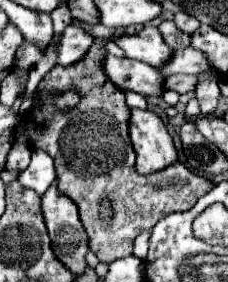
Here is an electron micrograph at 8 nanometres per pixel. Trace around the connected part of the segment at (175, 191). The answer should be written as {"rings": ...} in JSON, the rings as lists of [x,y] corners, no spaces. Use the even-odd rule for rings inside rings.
{"rings":[[[92,44],[88,48],[88,52],[84,54],[84,58],[78,60],[76,64],[54,66],[40,80],[32,108],[26,114],[22,114],[22,120],[20,120],[22,126],[20,126],[18,136],[26,138],[26,144],[30,140],[32,150],[44,150],[52,156],[52,160],[56,164],[58,190],[64,196],[72,198],[76,202],[76,206],[80,208],[80,220],[84,224],[84,230],[88,232],[90,250],[100,258],[100,262],[114,262],[118,258],[132,254],[134,238],[142,230],[152,230],[158,220],[162,220],[164,216],[168,216],[172,212],[190,210],[196,204],[196,200],[200,196],[204,196],[204,192],[208,192],[208,188],[212,188],[212,182],[202,176],[192,174],[180,162],[176,162],[156,174],[140,175],[134,170],[134,150],[132,150],[130,134],[128,134],[130,108],[126,106],[124,92],[118,90],[110,80],[106,80],[102,68],[100,68],[100,60],[104,58],[104,54],[106,54],[106,50],[102,48],[102,44]],[[68,90],[76,90],[80,94],[80,102],[74,108],[60,110],[54,104],[54,96],[58,92],[68,92]],[[104,200],[112,202],[110,218],[100,216],[100,204]]]}

